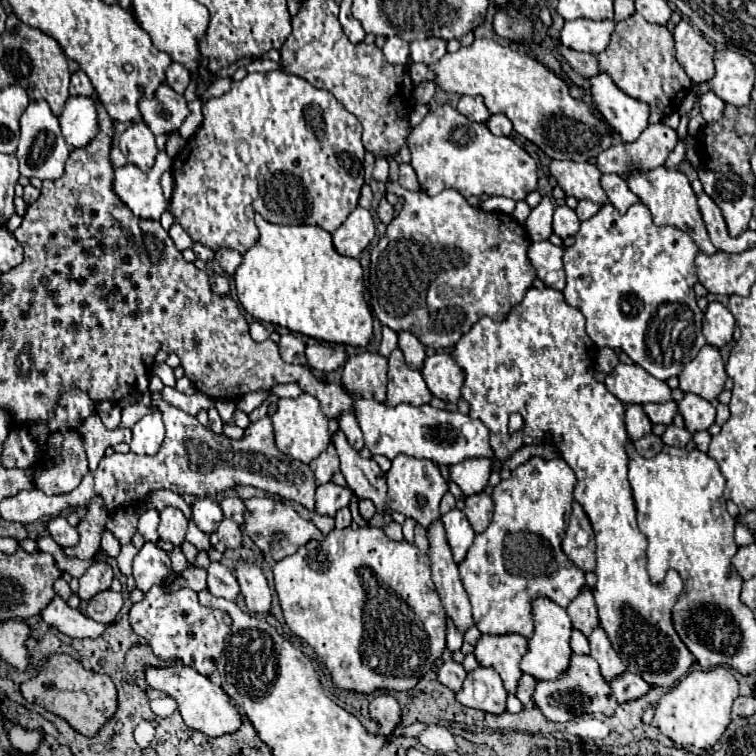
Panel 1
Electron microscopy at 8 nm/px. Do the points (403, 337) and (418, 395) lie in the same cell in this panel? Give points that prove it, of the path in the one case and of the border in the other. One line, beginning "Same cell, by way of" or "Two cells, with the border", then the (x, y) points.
Two cells, with the border (398, 348), (402, 351), (406, 364), (410, 366), (410, 368), (415, 368), (416, 370), (421, 371)

